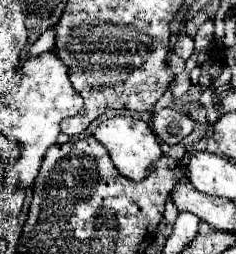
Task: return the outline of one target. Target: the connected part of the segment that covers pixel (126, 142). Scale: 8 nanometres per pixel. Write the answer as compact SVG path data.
M122 114L108 118L94 130L94 138L108 150L114 166L130 180L142 180L146 176L148 168L154 164L154 160L158 160L162 156L162 150L160 150L160 144L156 140L154 132L140 118L122 116Z

